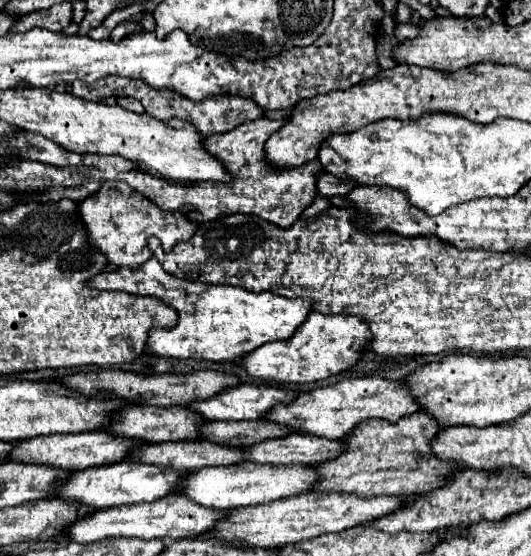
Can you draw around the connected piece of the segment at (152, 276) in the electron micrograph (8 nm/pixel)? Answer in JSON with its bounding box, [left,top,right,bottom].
[87,258,311,362]

